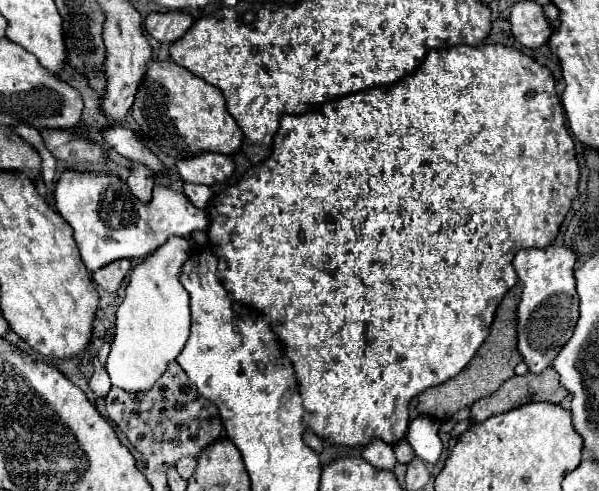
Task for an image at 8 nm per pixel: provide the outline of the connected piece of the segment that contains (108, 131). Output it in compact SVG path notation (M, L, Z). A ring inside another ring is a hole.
M106 126L102 136L104 136L104 142L112 150L116 150L122 156L126 156L128 160L142 160L142 164L150 164L150 168L154 168L154 172L158 176L162 176L162 172L164 172L162 162L158 160L156 154L146 152L146 148L142 148L142 144L138 144L138 140L136 140L132 130L122 128L122 126L118 126L118 128L116 126Z

